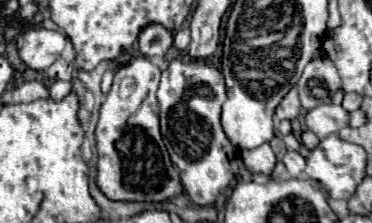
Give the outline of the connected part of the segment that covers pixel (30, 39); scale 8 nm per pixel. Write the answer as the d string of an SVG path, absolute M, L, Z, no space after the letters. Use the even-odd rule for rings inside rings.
M32 28L18 36L16 46L22 62L30 70L44 72L60 58L66 46L66 38L60 32L52 32L46 28Z

